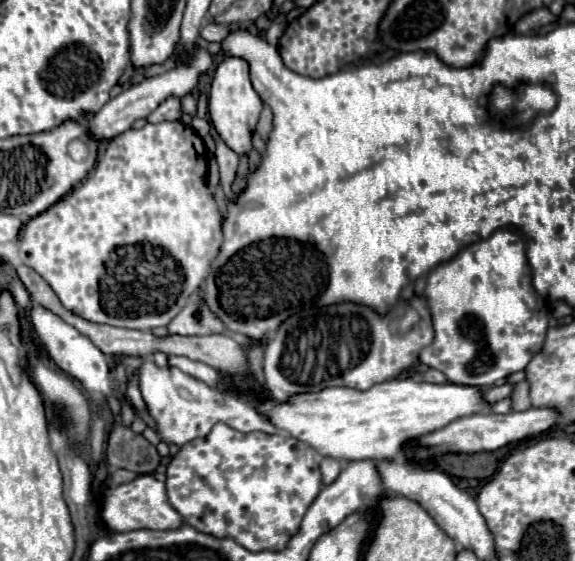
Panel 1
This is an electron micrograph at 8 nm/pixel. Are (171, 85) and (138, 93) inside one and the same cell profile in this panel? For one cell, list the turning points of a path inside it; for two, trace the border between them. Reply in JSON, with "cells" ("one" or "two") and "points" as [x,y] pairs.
{"cells":"one","points":[[155,88]]}

